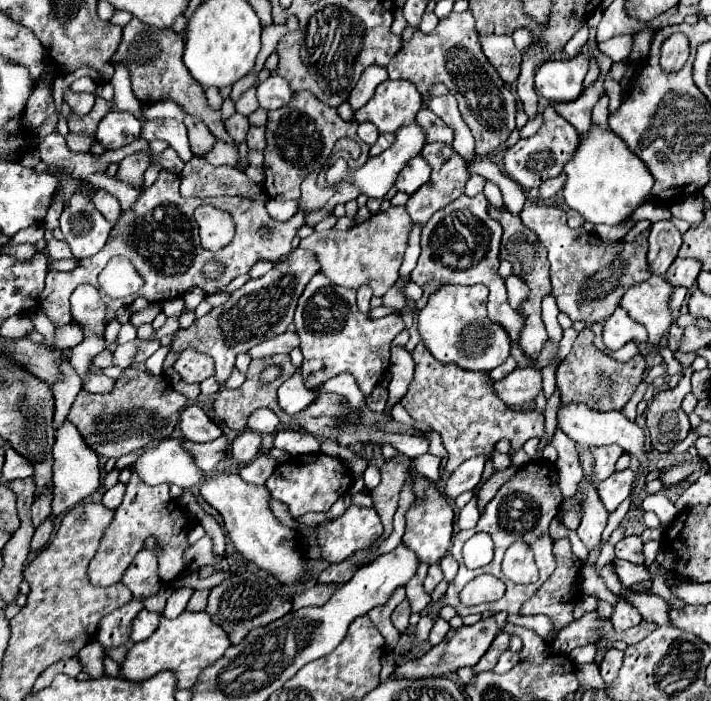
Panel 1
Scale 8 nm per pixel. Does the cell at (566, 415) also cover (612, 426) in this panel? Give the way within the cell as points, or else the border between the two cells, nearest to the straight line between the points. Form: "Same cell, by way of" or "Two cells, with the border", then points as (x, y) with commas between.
Same cell, by way of (589, 426)

